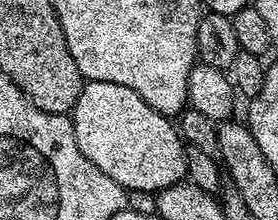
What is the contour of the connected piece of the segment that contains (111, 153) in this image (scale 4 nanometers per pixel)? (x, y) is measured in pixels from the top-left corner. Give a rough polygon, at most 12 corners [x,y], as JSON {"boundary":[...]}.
{"boundary":[[90,80],[71,119],[79,150],[129,192],[186,179],[170,117]]}

